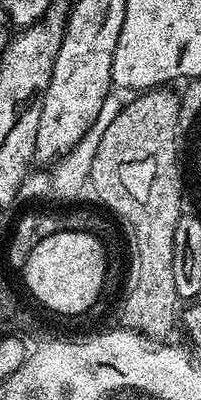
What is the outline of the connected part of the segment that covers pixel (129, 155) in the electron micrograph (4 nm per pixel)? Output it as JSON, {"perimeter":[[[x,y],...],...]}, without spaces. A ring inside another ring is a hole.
{"perimeter":[[[154,88],[138,93],[103,128],[95,160],[91,160],[88,185],[115,219],[127,247],[129,275],[125,278],[125,295],[121,298],[120,325],[150,340],[165,340],[179,322],[179,299],[175,292],[175,250],[172,241],[173,221],[177,217],[177,166],[174,162],[174,125],[181,122],[181,99],[169,88]]]}

